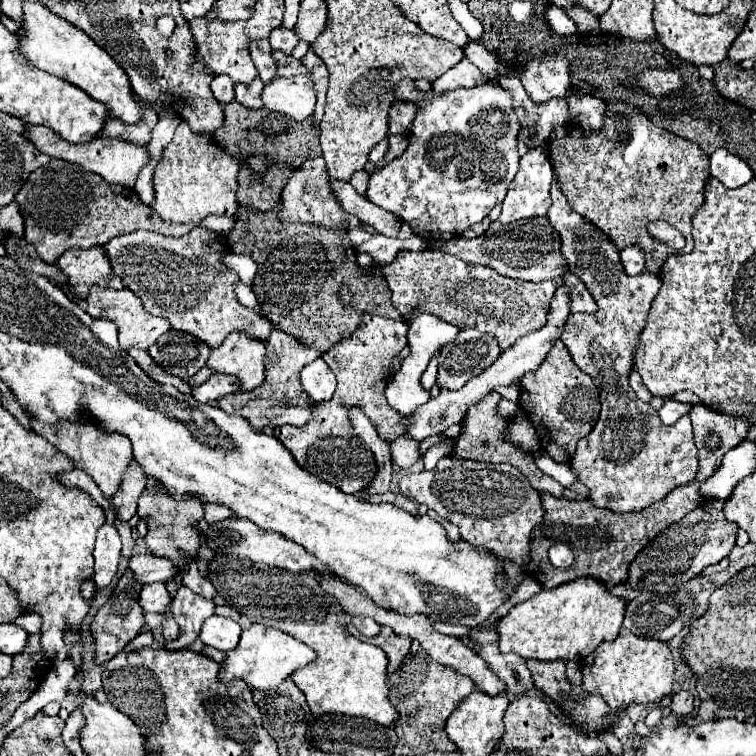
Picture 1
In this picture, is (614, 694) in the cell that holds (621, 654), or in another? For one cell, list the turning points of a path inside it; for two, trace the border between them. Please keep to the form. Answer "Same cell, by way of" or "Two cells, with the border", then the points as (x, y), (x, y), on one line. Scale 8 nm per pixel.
Same cell, by way of (610, 664)

